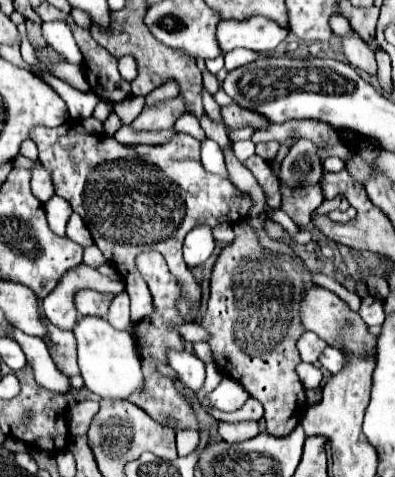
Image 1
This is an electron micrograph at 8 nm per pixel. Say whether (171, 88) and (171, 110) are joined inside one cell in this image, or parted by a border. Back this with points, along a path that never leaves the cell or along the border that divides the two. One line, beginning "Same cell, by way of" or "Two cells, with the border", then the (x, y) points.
Two cells, with the border (146, 106), (154, 106), (155, 104), (160, 104), (175, 98), (175, 96), (179, 96)

